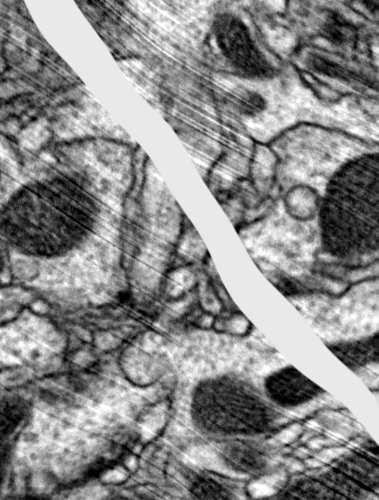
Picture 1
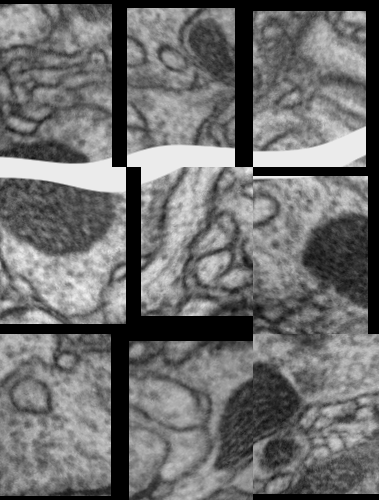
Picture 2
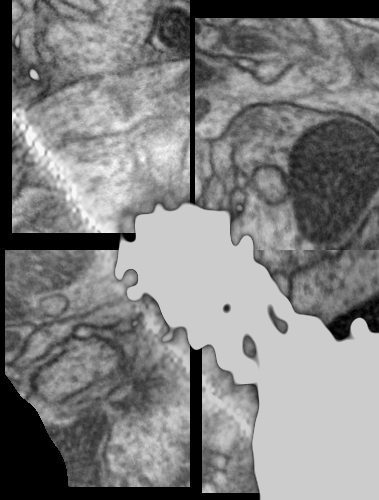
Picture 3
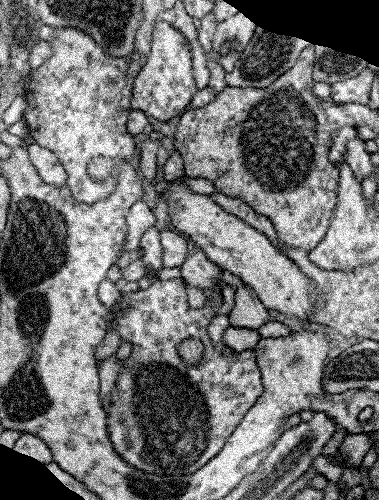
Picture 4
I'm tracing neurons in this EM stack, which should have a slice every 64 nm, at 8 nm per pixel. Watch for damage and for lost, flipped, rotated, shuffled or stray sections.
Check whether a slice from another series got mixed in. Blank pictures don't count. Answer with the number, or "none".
none

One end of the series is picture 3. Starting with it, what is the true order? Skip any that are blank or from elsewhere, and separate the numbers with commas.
3, 1, 4, 2

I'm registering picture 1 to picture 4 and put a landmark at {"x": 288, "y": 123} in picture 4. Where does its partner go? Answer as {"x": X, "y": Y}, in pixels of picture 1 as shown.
{"x": 38, "y": 212}

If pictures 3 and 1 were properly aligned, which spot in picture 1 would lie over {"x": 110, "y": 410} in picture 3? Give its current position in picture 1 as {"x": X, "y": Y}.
{"x": 36, "y": 396}

